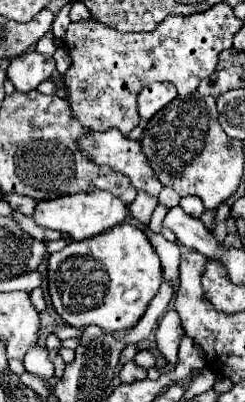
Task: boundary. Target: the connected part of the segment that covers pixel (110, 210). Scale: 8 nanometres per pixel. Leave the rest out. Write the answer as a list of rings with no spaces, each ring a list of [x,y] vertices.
[[[95,191],[95,193],[65,195],[65,197],[57,197],[51,201],[39,201],[35,207],[33,219],[39,227],[67,233],[73,241],[85,241],[85,239],[91,239],[91,237],[97,237],[97,235],[109,231],[115,225],[121,225],[125,221],[127,213],[129,213],[129,209],[121,199],[117,199],[105,191]]]

